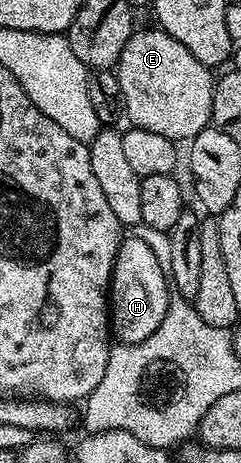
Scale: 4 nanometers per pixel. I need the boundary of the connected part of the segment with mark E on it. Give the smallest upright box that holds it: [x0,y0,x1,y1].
[117,26,215,142]

